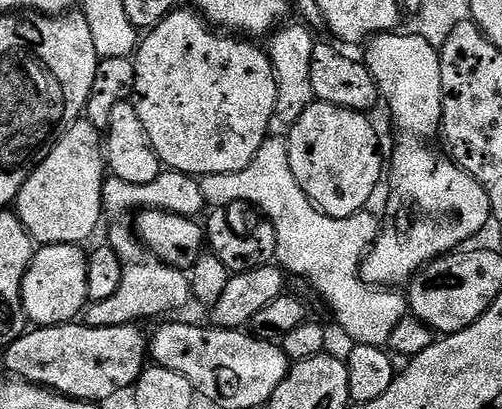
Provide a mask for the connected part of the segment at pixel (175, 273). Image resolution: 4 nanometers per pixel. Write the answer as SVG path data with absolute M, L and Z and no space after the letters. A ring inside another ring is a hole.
M130 220L113 222L107 237L111 249L117 251L117 259L121 259L121 284L115 294L109 295L109 299L88 304L85 310L86 324L93 327L134 325L144 323L143 321L149 320L150 317L166 318L168 315L178 314L175 313L178 309L192 304L190 276L184 270L173 267L153 255L153 251L149 251L135 234Z

